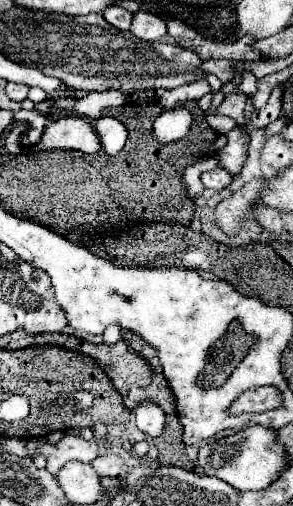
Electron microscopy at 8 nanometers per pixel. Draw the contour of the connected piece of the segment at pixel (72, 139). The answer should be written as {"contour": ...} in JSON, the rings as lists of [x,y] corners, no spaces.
{"contour":[[[65,116],[51,122],[41,140],[35,144],[35,150],[79,150],[85,154],[95,154],[101,148],[101,140],[95,134],[93,126],[81,116]]]}

